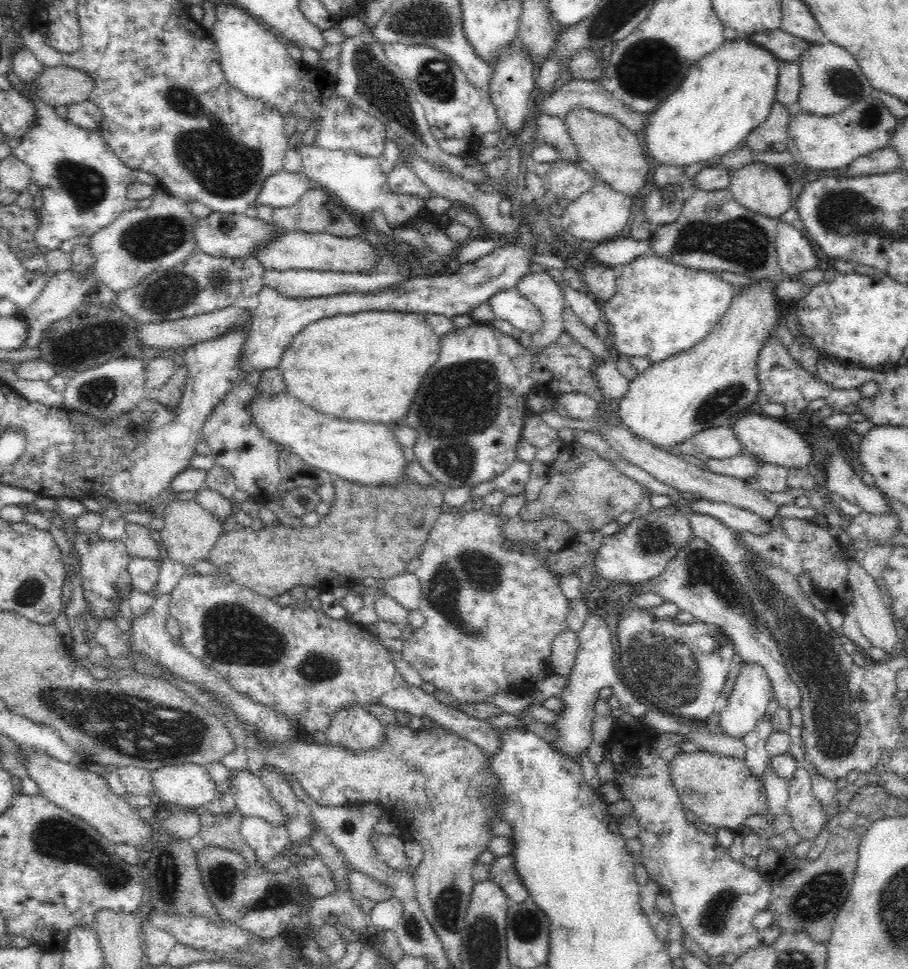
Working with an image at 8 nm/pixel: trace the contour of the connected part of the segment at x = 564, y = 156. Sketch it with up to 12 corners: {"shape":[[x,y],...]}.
{"shape":[[535,116],[534,138],[562,160],[581,162],[563,119]]}

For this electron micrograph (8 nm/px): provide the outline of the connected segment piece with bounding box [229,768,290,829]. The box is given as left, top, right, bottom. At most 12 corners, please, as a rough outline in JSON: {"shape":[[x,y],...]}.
{"shape":[[244,768],[229,780],[243,816],[279,828],[290,822],[258,773]]}

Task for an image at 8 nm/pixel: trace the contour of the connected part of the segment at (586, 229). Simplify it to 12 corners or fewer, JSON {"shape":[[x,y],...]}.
{"shape":[[599,182],[559,220],[576,239],[626,234],[632,198]]}

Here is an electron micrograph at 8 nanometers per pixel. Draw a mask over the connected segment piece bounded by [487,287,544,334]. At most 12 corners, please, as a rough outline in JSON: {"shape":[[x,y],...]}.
{"shape":[[517,287],[487,302],[496,318],[535,334],[544,324],[540,312]]}

